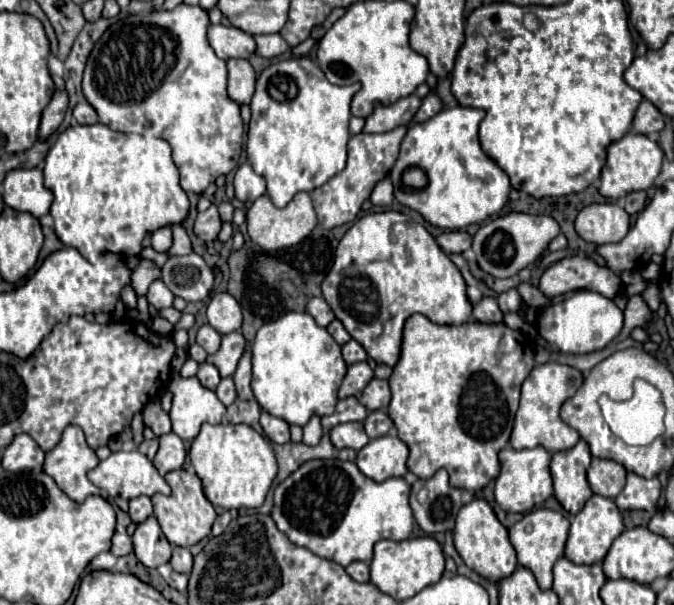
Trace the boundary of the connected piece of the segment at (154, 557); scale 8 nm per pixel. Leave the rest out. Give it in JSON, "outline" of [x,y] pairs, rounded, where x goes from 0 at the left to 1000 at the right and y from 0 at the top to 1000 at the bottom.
{"outline":[[[227,851],[203,868],[197,881],[197,911],[215,937],[236,937],[254,924],[254,898],[239,881]]]}

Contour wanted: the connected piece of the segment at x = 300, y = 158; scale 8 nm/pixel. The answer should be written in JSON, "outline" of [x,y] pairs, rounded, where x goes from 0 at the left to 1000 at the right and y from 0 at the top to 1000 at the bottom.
{"outline":[[[441,94],[441,98],[423,98],[423,101],[414,101],[414,104],[405,104],[399,107],[381,131],[381,144],[378,144],[378,157],[372,164],[372,200],[369,200],[369,217],[366,217],[366,263],[375,276],[378,286],[390,289],[393,299],[396,299],[396,322],[402,326],[402,332],[411,339],[411,342],[423,342],[438,319],[444,316],[464,316],[476,306],[482,306],[491,293],[497,293],[500,286],[509,283],[512,276],[512,263],[515,263],[515,233],[518,233],[518,193],[521,193],[521,183],[518,183],[518,174],[521,174],[521,164],[524,157],[533,150],[533,137],[524,137],[524,140],[494,140],[482,131],[479,117],[455,94]]]}

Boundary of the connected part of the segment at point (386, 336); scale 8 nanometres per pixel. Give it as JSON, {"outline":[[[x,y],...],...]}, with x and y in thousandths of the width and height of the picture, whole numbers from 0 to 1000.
{"outline":[[[586,349],[539,355],[506,395],[497,415],[497,435],[476,468],[479,491],[509,534],[515,550],[545,580],[556,600],[586,607],[595,587],[598,537],[613,517],[625,517],[648,537],[687,537],[699,524],[699,498],[693,494],[693,471],[672,431],[654,415],[636,382],[613,369],[604,355]]]}

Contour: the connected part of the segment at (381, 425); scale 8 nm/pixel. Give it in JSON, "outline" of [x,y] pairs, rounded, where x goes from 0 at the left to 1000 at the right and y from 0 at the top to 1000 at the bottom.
{"outline":[[[550,679],[545,686],[545,693],[539,696],[539,702],[542,702],[542,712],[545,712],[547,726],[574,719],[583,709],[583,696],[571,679]]]}

